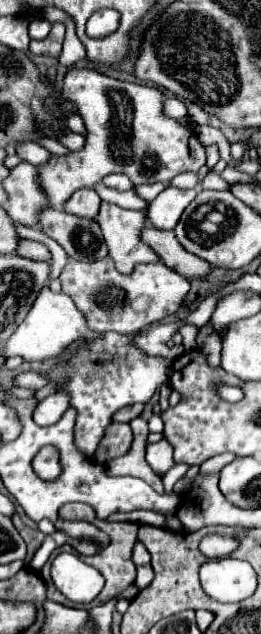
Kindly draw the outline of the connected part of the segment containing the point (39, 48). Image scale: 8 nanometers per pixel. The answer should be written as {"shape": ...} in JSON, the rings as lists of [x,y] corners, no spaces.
{"shape":[[[52,23],[52,31],[44,41],[32,41],[30,53],[58,57],[62,51],[65,37],[65,26],[62,23]]]}

